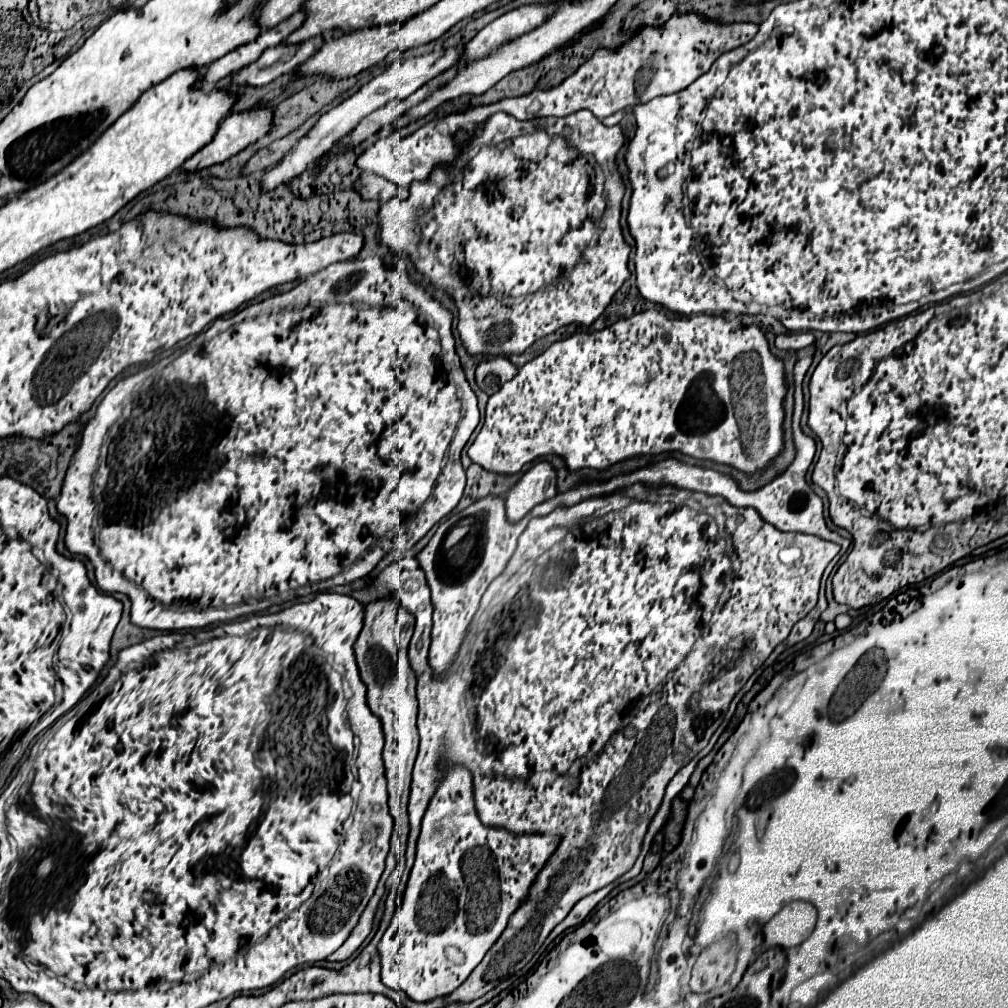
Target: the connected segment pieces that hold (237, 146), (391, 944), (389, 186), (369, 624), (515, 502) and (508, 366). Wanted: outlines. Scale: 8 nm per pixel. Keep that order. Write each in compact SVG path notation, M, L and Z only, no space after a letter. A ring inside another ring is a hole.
M261 108L261 112L243 112L237 116L229 114L219 124L213 140L197 154L193 154L181 170L193 172L209 168L213 164L221 164L253 144L253 140L259 140L265 128L269 128L269 108Z
M443 762L439 764L439 770L443 774L443 780L439 782L433 798L429 800L429 806L425 810L425 816L421 820L421 834L419 834L419 840L417 840L417 852L415 852L415 864L413 864L413 870L411 870L411 876L409 876L409 882L407 882L407 888L403 892L403 904L399 906L399 910L395 910L389 928L385 930L381 942L379 942L379 954L381 954L381 982L387 986L387 988L393 988L393 990L403 990L411 1000L415 1002L429 1002L429 1000L435 1000L439 996L447 996L451 994L455 988L459 988L459 984L463 980L467 980L467 976L473 972L473 968L483 960L483 956L487 953L490 947L495 941L503 934L504 929L511 918L511 914L527 900L529 896L529 888L533 886L537 874L543 870L545 862L553 856L553 852L557 850L557 846L561 844L561 838L559 836L545 836L545 834L513 834L505 828L491 828L491 826L485 826L481 824L479 816L477 816L477 810L475 810L475 800L473 800L473 776L471 772L461 766L461 764L455 764L455 762ZM485 846L487 850L493 854L495 858L495 866L497 866L497 872L491 874L489 870L485 870ZM491 876L499 880L499 902L491 902L485 898L485 878L489 878L487 882L491 882Z
M371 174L361 176L361 184L357 186L357 192L361 192L363 200L379 200L381 204L385 204L391 198L401 198L401 200L407 198L407 190L401 190L393 182L387 182L385 178Z
M381 598L365 606L363 630L355 642L355 656L363 684L367 686L367 704L375 716L383 722L385 732L385 776L387 784L411 784L411 770L417 756L417 698L415 698L415 672L409 666L407 644L395 644L399 604L393 598Z
M549 462L533 464L523 478L513 486L505 500L507 520L519 522L527 512L531 512L537 504L553 498L557 494L555 488L555 470Z
M491 358L491 360L483 360L477 366L477 386L485 392L485 394L495 394L505 382L509 382L513 376L517 374L517 366L513 362L509 362L509 358Z

